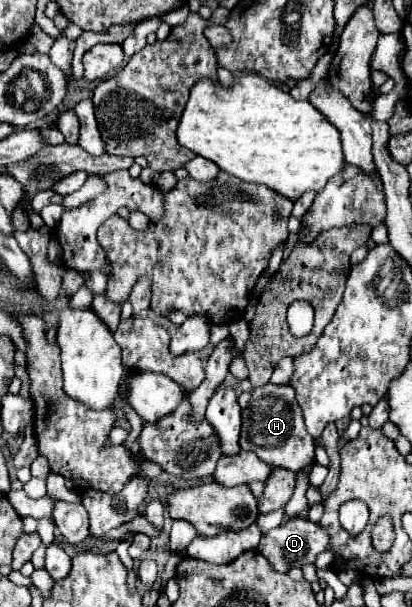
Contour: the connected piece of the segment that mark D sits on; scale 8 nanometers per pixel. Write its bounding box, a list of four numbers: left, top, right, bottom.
[259,517,329,573]

